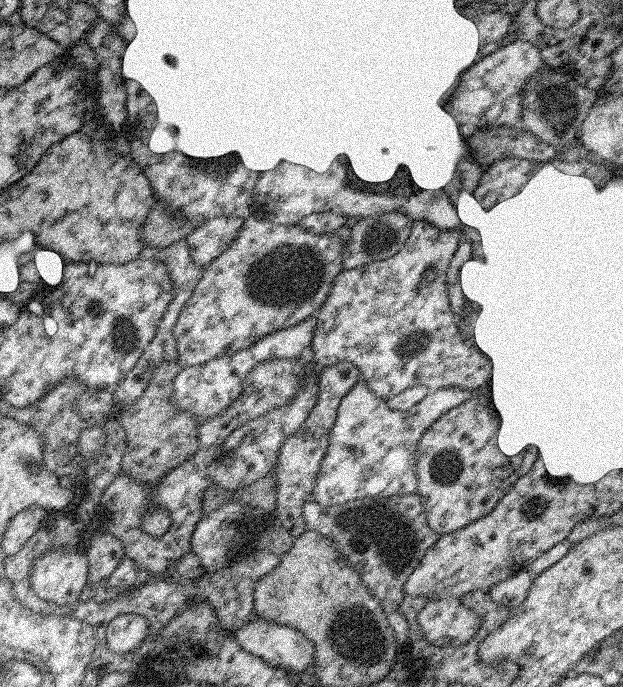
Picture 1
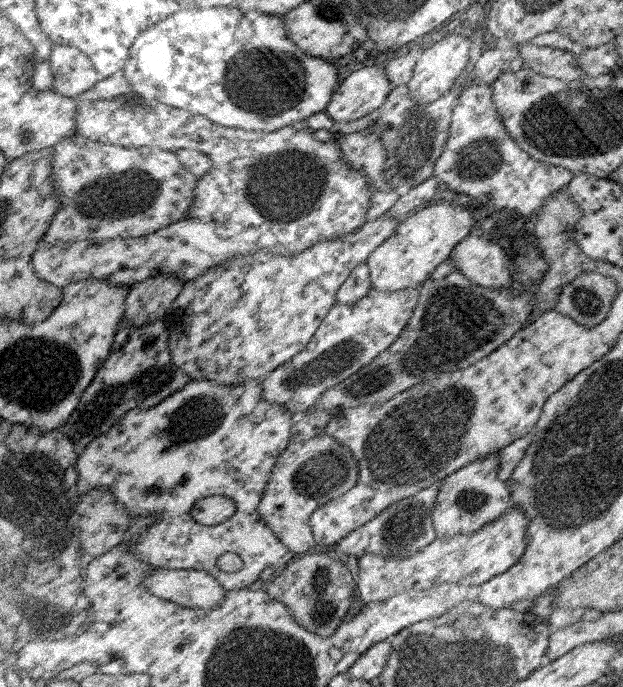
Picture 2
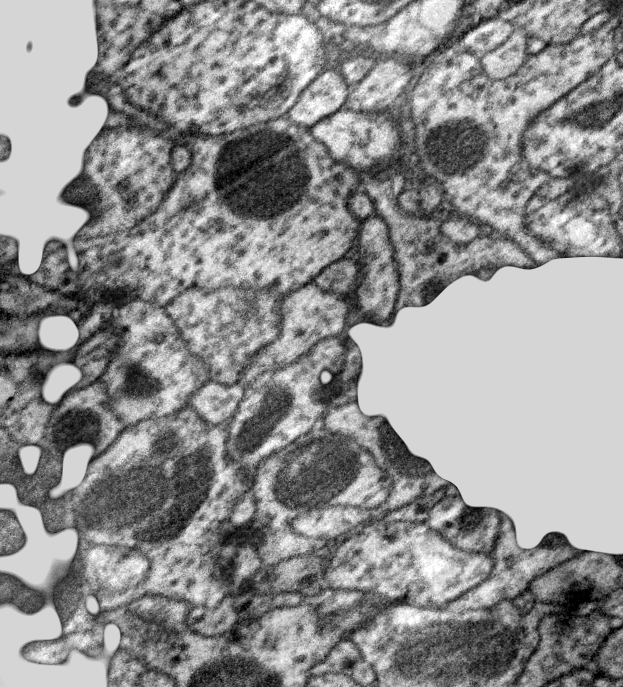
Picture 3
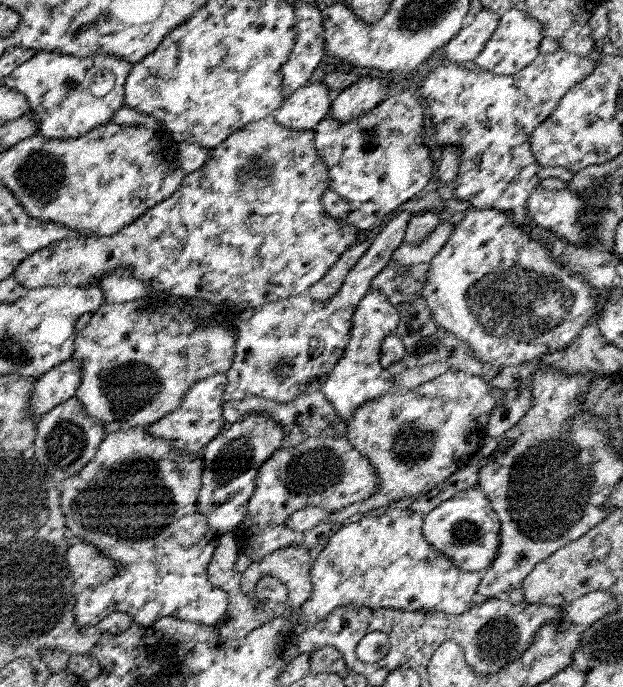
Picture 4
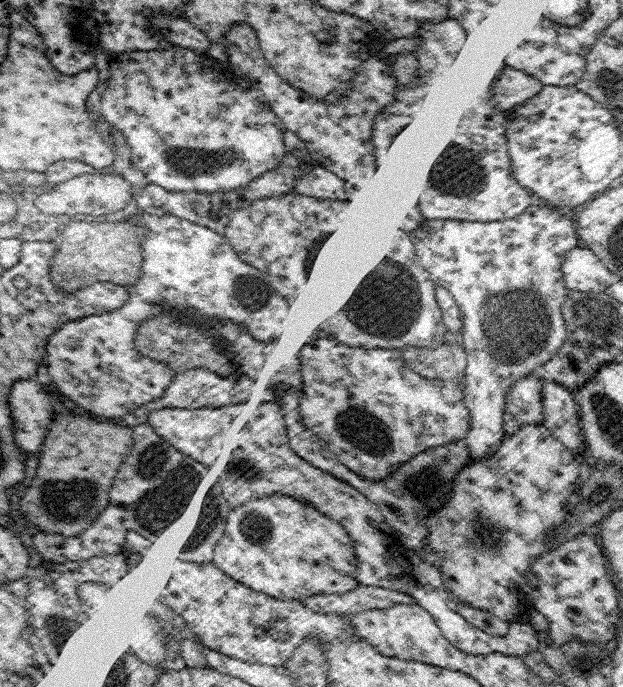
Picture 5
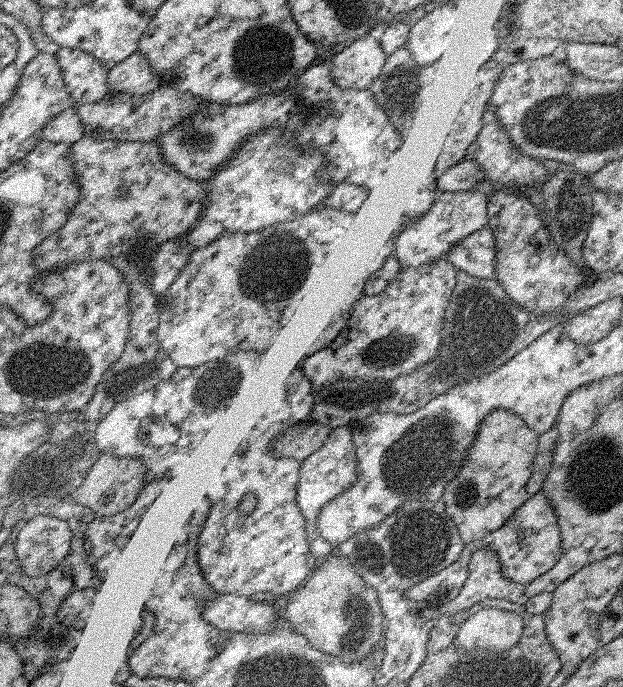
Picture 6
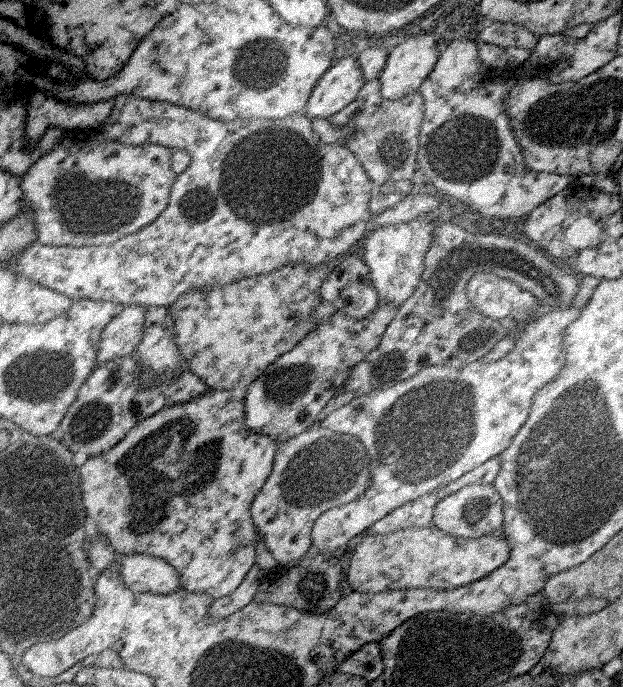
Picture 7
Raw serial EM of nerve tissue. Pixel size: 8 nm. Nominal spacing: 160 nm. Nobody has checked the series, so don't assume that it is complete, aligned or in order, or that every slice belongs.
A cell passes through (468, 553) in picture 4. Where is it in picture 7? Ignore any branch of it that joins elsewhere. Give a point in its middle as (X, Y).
(477, 511)

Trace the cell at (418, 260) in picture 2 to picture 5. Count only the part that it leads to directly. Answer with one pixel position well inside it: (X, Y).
(525, 403)

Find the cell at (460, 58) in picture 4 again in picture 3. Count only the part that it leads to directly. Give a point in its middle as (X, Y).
(491, 34)

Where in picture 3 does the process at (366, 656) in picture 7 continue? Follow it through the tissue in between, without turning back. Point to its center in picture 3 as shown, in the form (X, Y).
(346, 659)

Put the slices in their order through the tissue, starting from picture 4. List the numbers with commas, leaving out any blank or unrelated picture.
4, 3, 7, 2, 6, 5, 1

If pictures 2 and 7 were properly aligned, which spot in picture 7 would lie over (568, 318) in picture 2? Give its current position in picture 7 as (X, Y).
(554, 325)

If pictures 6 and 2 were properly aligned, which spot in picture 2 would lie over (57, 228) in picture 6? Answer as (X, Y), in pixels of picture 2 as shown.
(62, 225)

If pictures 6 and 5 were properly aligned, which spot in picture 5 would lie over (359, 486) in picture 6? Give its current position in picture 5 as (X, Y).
(202, 431)

